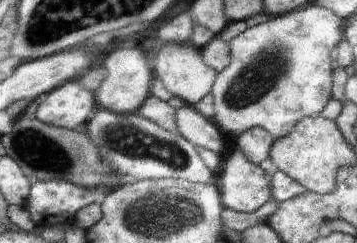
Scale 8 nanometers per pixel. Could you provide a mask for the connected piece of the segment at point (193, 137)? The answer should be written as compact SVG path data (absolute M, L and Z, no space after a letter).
M185 105L177 112L176 126L179 135L197 147L206 148L221 156L225 140L220 130L212 123L212 120L205 119L190 105Z

